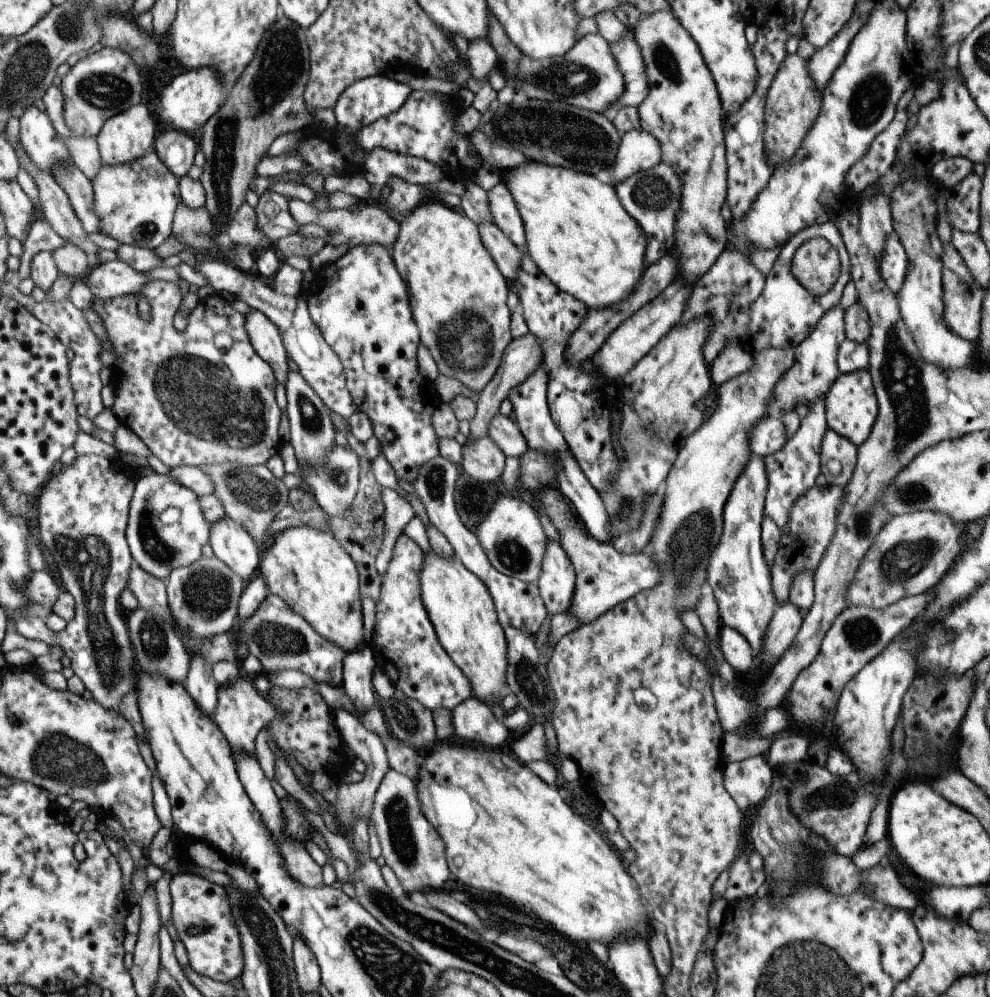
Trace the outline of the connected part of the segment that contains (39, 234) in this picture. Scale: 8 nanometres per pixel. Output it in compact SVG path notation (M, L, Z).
M36 219L30 225L25 240L22 243L22 253L19 259L19 268L14 275L14 282L30 277L31 257L40 251L49 251L61 247L62 238L43 219Z

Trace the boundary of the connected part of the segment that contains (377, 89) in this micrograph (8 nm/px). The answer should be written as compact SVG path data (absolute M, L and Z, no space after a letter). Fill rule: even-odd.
M373 75L347 86L331 109L339 128L345 131L358 131L374 120L395 112L408 99L411 92L412 89L407 84L399 83L386 75Z

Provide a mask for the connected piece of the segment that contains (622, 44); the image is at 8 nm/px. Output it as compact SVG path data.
M631 34L618 41L608 43L624 85L621 94L608 106L611 110L636 107L641 104L648 91L641 51Z

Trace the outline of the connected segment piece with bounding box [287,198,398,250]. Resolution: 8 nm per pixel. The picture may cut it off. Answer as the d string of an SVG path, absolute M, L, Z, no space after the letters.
M287 198L287 208L291 218L298 224L318 224L329 231L327 244L333 246L347 242L348 248L352 246L365 246L373 243L384 246L389 250L397 236L398 222L394 221L377 204L364 201L359 208L353 211L343 209L329 209L328 211L315 210L311 205L298 199Z

